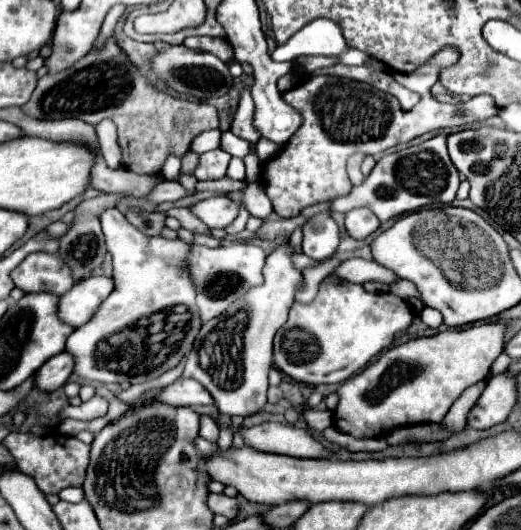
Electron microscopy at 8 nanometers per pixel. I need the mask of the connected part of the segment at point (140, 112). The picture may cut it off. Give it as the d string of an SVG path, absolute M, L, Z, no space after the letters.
M113 38L107 40L103 50L89 52L73 66L39 78L31 100L21 110L37 120L79 118L79 112L87 124L99 124L103 118L111 118L117 127L123 164L135 174L159 172L169 152L185 152L197 134L217 128L217 110L213 106L177 100L153 90Z

